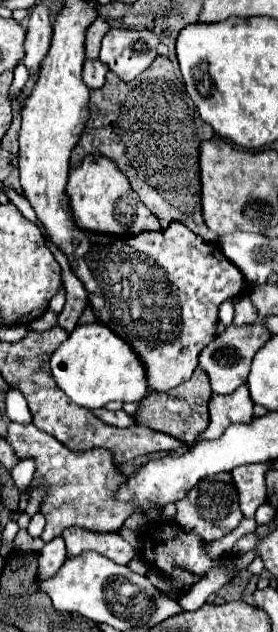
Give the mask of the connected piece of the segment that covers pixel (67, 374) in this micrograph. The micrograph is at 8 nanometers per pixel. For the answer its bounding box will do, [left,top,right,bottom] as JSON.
[50,322,148,410]

